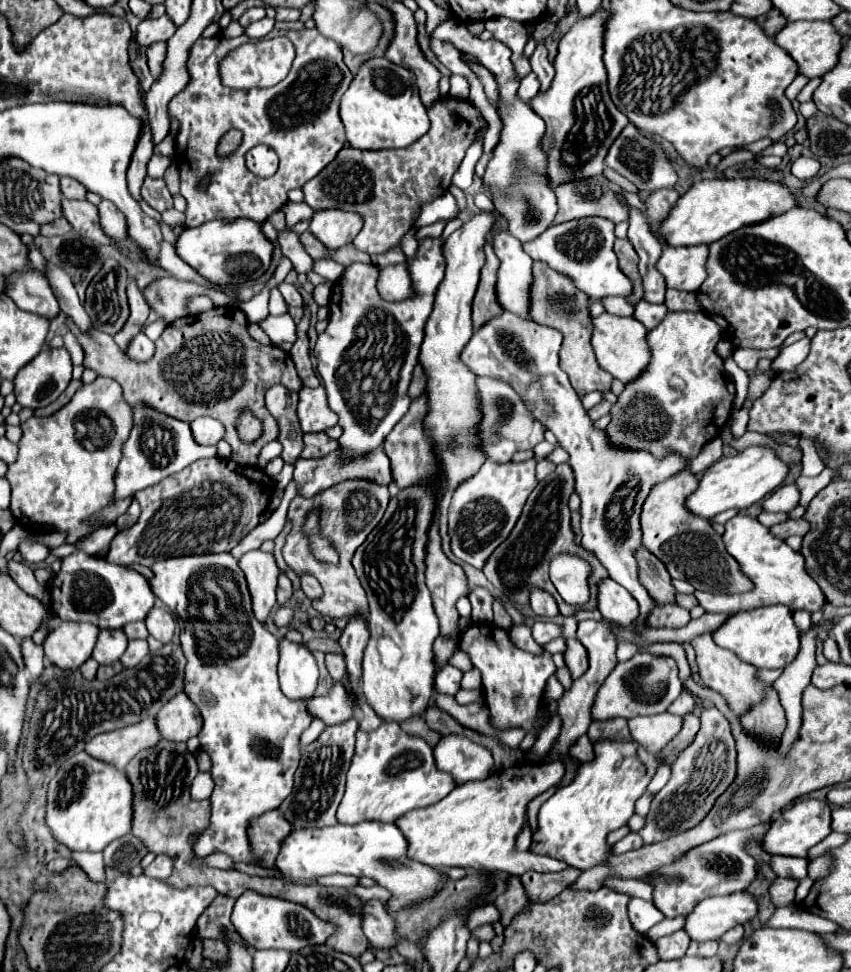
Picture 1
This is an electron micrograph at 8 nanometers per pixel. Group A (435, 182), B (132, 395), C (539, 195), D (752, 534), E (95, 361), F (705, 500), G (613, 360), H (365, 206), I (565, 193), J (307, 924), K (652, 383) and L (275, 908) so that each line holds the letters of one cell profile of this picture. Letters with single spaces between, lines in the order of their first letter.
A H
B E
C
D
F
G
I
J L
K

